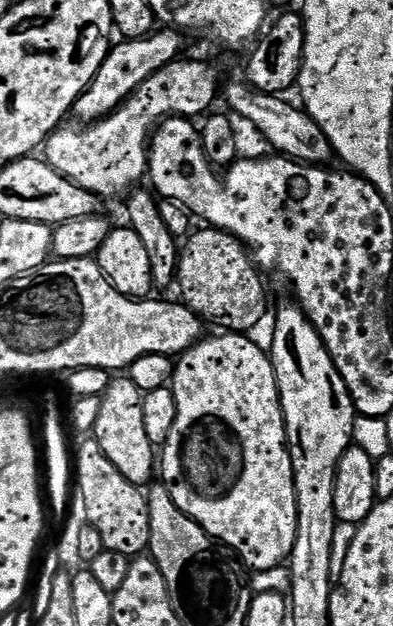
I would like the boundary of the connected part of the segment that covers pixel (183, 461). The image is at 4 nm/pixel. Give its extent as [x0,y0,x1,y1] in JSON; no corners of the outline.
[160,334,297,572]

